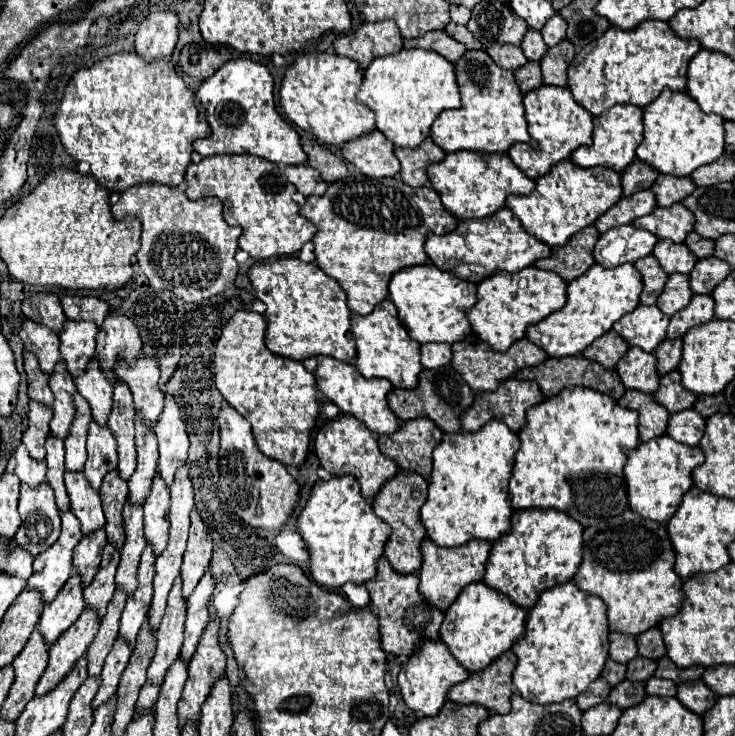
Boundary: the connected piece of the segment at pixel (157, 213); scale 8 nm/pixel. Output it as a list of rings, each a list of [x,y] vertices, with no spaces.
[[[139,184],[127,188],[113,204],[115,218],[137,216],[143,224],[141,250],[137,252],[139,266],[147,274],[151,286],[171,290],[183,302],[201,302],[217,296],[237,276],[235,252],[241,236],[239,228],[223,220],[223,202],[219,198],[189,200],[177,186]]]

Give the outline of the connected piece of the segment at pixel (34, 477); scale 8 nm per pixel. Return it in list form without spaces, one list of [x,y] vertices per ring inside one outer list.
[[[19,444],[15,448],[15,452],[11,454],[11,458],[9,458],[7,472],[19,476],[19,480],[25,482],[25,484],[29,484],[29,486],[39,486],[41,482],[45,482],[47,464],[31,460],[27,448],[23,444]]]

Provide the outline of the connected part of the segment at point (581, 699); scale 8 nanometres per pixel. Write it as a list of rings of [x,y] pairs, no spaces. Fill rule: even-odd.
[[[597,678],[595,682],[589,684],[589,688],[585,692],[581,692],[577,696],[577,706],[581,710],[589,710],[601,702],[607,702],[609,692],[611,692],[611,686],[607,686],[607,682],[603,682],[603,678]]]

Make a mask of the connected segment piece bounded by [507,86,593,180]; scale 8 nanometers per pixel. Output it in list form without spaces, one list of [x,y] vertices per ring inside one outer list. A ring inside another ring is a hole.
[[[541,86],[537,90],[531,90],[523,98],[523,106],[525,106],[525,118],[529,122],[531,140],[511,146],[507,154],[515,162],[515,166],[519,166],[519,170],[523,170],[531,180],[537,180],[543,174],[547,174],[551,166],[555,166],[557,162],[569,160],[571,152],[577,146],[591,142],[593,116],[573,100],[567,88]]]

